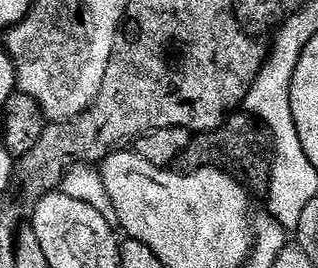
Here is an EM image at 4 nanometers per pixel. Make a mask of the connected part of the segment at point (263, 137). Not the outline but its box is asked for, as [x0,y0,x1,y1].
[186,113,274,196]

